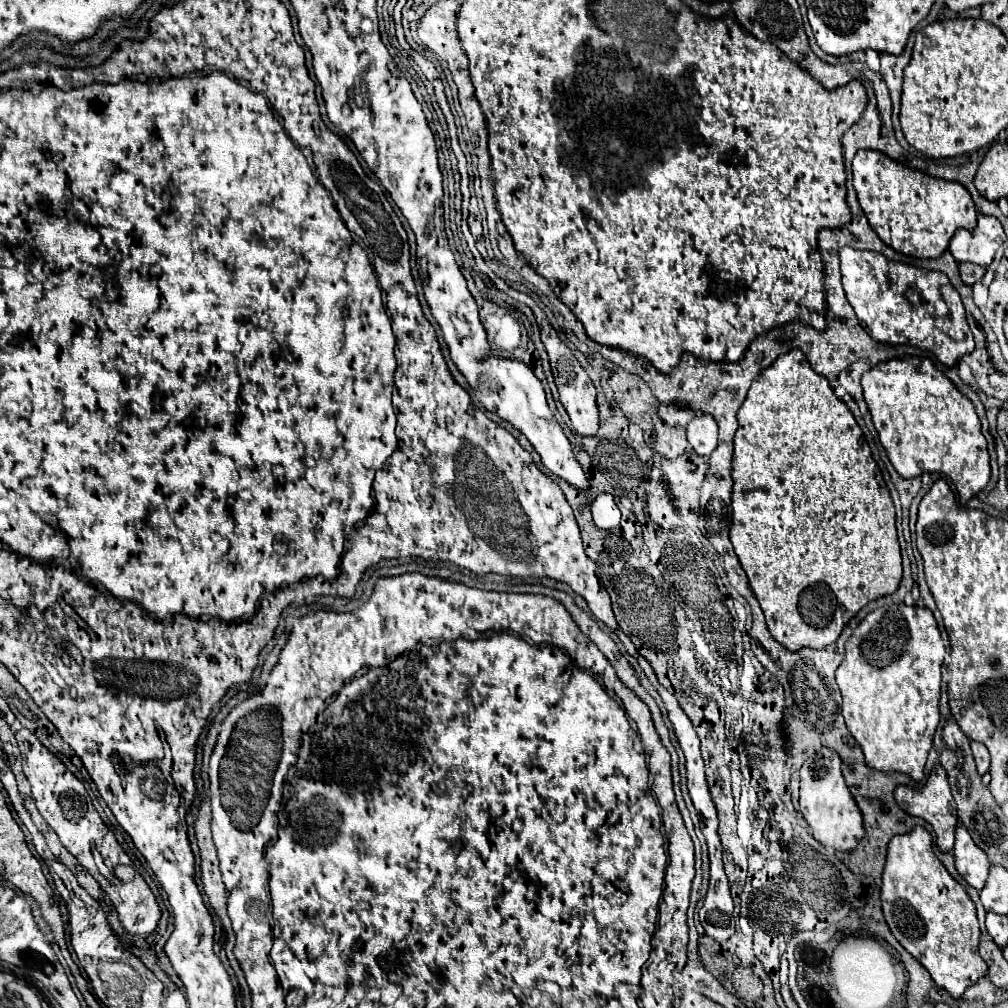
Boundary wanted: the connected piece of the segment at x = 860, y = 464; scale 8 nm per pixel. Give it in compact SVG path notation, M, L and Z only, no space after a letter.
M790 351L786 355L780 355L768 369L764 369L758 379L752 383L742 407L738 409L738 431L734 435L734 457L732 457L732 525L730 525L730 541L734 545L734 553L738 555L738 561L742 569L748 575L748 583L764 611L766 625L770 635L784 645L788 651L798 651L802 647L810 649L824 649L832 645L842 629L848 625L848 621L870 601L892 595L898 589L898 583L902 579L902 557L900 557L900 545L896 537L896 525L894 525L894 503L888 493L888 487L882 479L882 473L872 459L870 447L862 435L862 429L858 427L854 415L850 409L834 395L830 383L826 377L820 377L810 363L806 361L802 351Z

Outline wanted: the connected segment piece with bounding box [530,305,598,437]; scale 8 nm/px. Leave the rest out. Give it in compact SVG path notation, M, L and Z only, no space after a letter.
M532 305L530 307L534 317L536 317L536 323L540 327L540 333L542 333L542 343L546 347L546 353L548 353L548 359L550 359L550 367L552 367L552 375L554 375L554 381L556 381L556 387L558 387L558 393L560 393L560 403L564 405L564 409L568 411L570 415L570 421L576 429L578 435L584 435L584 437L590 437L598 431L598 407L596 407L596 387L592 385L588 373L582 369L582 365L578 363L578 359L572 355L572 351L568 349L568 345L564 345L556 333L556 329L552 327L552 323L548 321L548 317L544 315L544 311L538 307L538 305Z

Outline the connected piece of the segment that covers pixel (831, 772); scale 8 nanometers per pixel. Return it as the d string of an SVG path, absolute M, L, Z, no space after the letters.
M824 753L822 757L808 759L800 769L800 811L812 829L812 837L834 851L852 851L864 837L860 809L844 785L840 773L840 757L836 753Z

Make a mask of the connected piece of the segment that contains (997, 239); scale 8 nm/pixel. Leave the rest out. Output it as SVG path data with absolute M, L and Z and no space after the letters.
M978 215L978 225L970 231L958 229L950 239L948 251L952 257L960 261L970 261L982 267L988 267L998 251L998 247L1006 241L1002 223L990 215Z

